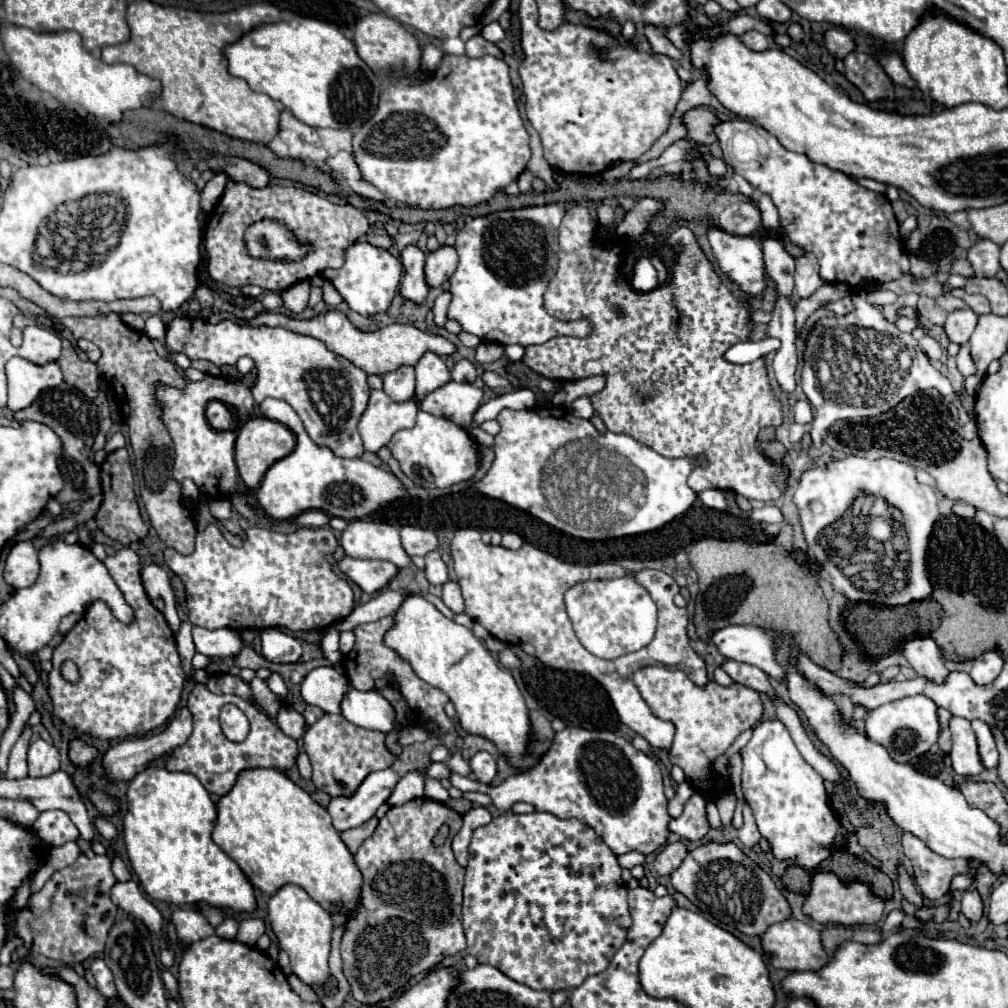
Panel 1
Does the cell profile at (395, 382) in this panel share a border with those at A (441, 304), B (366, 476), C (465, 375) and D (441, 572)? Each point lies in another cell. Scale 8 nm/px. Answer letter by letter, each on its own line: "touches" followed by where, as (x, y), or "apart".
A: apart
B: apart
C: apart
D: apart

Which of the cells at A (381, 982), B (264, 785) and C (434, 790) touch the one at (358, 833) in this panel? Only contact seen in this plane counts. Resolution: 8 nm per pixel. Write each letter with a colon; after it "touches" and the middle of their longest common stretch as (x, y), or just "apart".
A: touches (369, 837)
B: touches (345, 844)
C: apart

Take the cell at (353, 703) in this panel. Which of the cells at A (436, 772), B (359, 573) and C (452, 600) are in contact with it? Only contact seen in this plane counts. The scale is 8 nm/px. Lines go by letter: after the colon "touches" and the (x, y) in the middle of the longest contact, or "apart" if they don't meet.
A: apart
B: apart
C: apart

